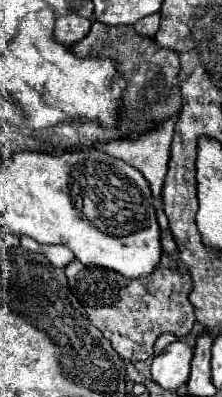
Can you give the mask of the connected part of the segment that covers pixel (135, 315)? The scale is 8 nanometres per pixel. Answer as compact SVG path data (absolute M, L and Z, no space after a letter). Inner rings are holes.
M72 261L66 267L66 277L92 325L106 335L120 357L130 359L132 363L152 357L152 345L162 333L184 337L196 321L194 305L188 299L192 293L190 275L184 276L162 265L146 279L124 279L110 269L86 267L80 261Z

